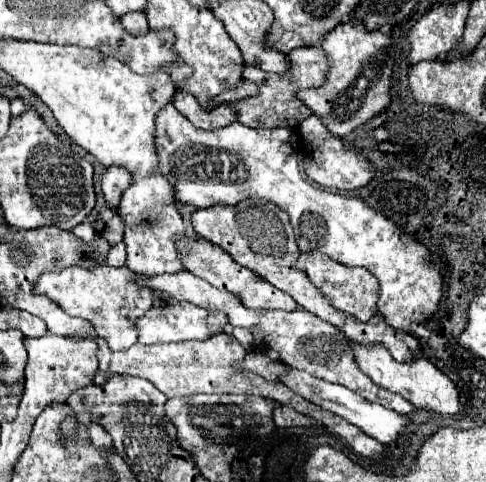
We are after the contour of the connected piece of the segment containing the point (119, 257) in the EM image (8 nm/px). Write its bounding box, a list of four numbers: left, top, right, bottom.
[107,243,125,267]

